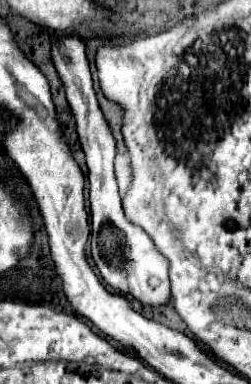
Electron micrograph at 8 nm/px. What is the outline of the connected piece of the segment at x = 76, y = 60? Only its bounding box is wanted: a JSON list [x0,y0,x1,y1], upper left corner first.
[51,34,169,308]

